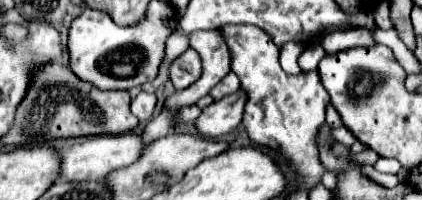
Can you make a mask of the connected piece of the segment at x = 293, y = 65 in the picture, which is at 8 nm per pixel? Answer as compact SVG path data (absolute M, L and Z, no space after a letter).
M288 41L282 45L280 51L280 65L286 69L286 73L298 73L301 71L298 67L298 57L300 53L306 49L304 43L296 43L296 41Z

